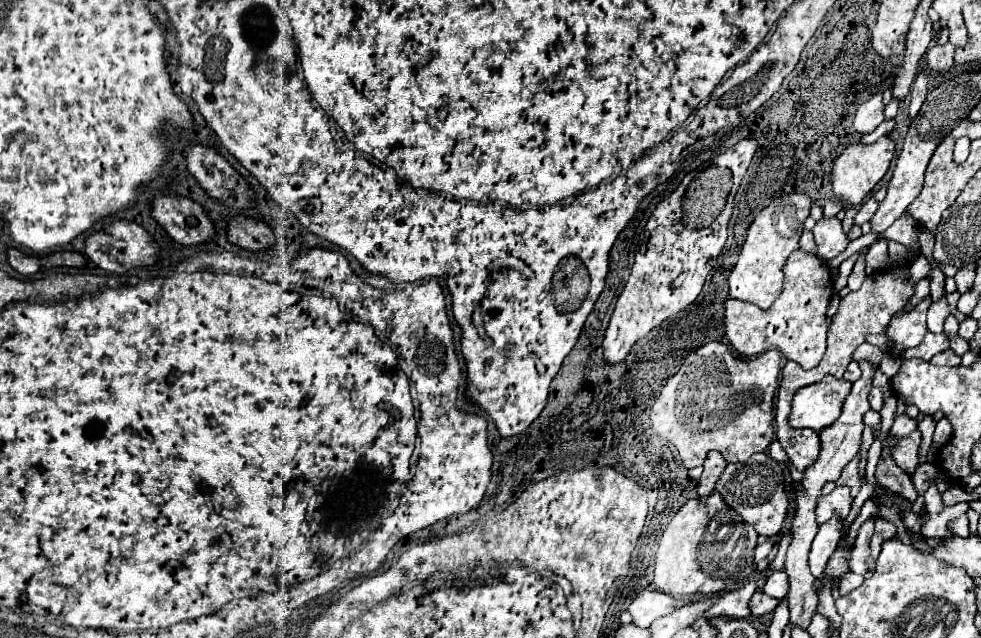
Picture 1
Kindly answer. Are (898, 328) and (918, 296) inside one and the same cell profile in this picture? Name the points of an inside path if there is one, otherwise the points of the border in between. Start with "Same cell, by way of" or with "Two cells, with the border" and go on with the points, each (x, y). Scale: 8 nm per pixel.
Two cells, with the border (897, 315), (912, 311), (916, 306), (920, 305), (920, 302), (925, 301), (928, 296)

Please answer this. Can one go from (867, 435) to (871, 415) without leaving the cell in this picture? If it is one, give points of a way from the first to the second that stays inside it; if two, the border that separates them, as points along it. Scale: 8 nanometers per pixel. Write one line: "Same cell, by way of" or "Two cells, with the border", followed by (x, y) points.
Two cells, with the border (865, 426), (869, 426), (874, 430), (875, 439)

